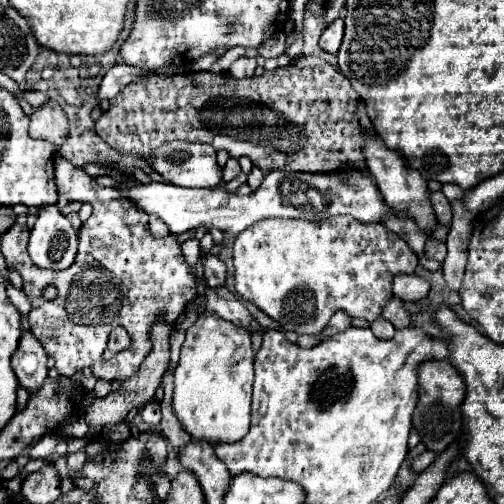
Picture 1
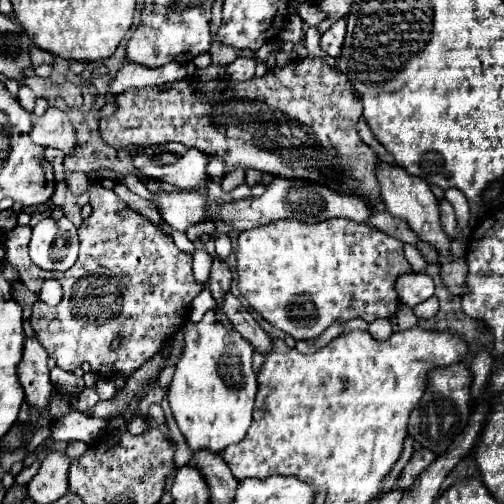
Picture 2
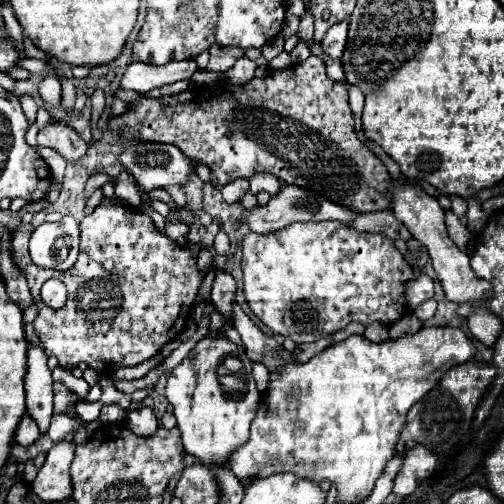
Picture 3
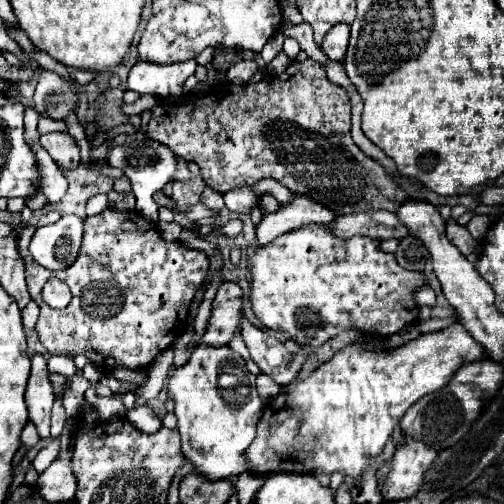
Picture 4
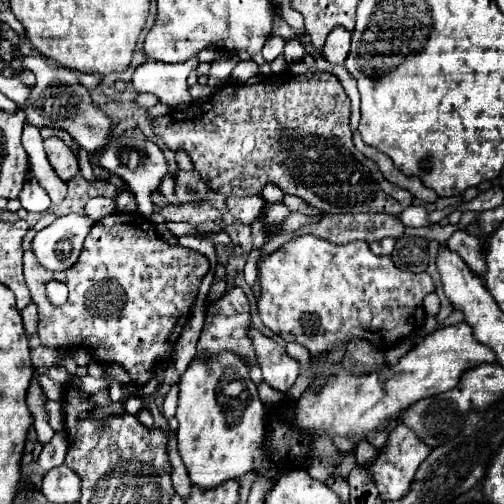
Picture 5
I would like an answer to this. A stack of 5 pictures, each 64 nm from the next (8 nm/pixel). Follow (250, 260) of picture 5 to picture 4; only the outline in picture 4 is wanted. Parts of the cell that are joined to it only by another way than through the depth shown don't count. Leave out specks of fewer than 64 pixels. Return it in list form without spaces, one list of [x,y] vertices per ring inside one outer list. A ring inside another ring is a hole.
[[[292,194],[292,200],[280,204],[276,212],[262,214],[260,224],[256,226],[256,238],[260,244],[268,244],[276,236],[290,232],[292,228],[304,224],[330,224],[334,218],[336,212],[332,208],[326,208],[324,204],[304,194]]]

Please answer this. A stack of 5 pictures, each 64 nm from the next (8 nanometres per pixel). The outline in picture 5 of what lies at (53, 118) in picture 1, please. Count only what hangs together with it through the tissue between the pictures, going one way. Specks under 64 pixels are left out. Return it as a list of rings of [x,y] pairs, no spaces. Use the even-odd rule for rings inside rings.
[[[50,136],[44,140],[44,150],[46,150],[46,156],[52,164],[52,168],[56,170],[56,174],[62,178],[62,180],[70,180],[72,176],[78,174],[78,160],[76,160],[76,154],[64,144],[64,140],[56,138],[56,136]]]

